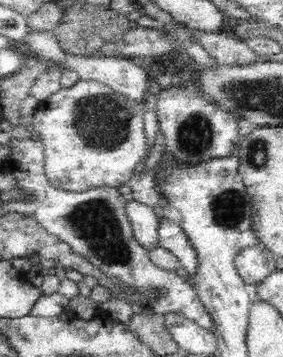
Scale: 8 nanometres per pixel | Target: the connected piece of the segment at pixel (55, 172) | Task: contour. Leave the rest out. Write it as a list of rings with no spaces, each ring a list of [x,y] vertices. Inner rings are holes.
[[[80,79],[71,87],[62,87],[41,101],[32,116],[31,125],[43,142],[45,173],[50,184],[68,192],[85,192],[102,186],[118,189],[126,185],[147,151],[144,112],[143,103],[130,100],[95,80]]]

